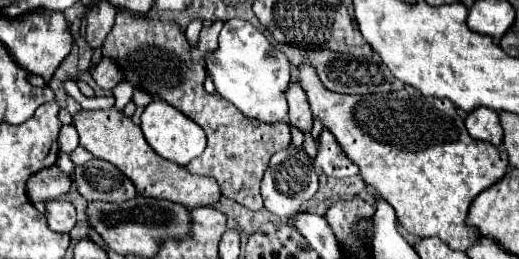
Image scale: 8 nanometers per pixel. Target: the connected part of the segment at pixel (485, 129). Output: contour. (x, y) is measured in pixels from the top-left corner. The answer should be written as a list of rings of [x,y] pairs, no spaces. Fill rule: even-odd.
[[[478,107],[466,115],[464,123],[466,123],[468,133],[474,139],[490,141],[494,145],[502,143],[502,127],[500,127],[496,111],[488,109],[488,107]]]

